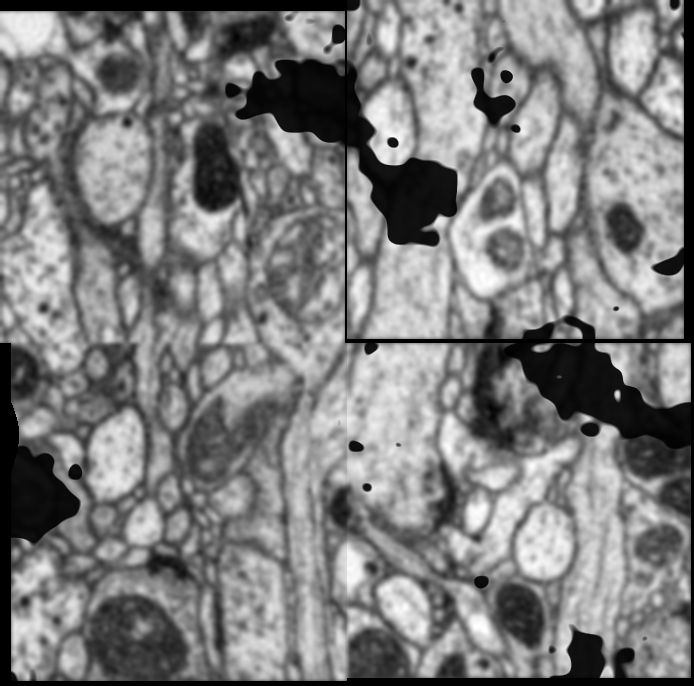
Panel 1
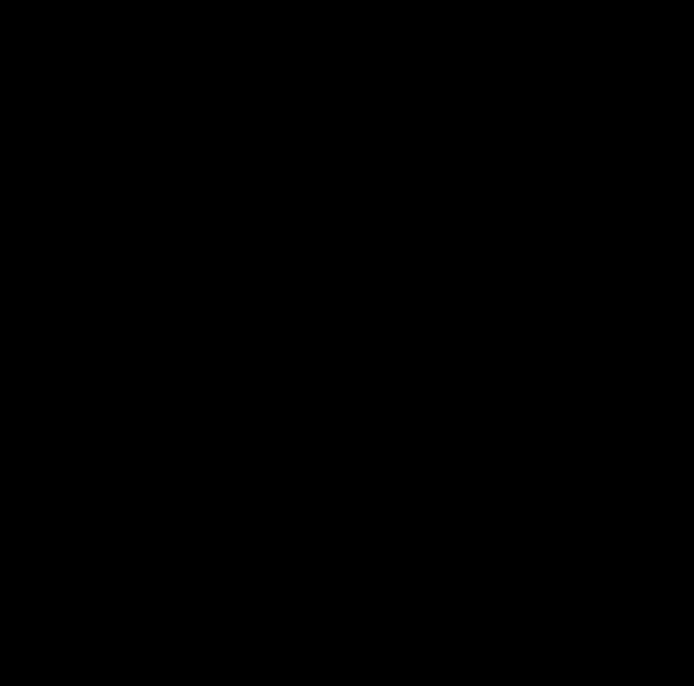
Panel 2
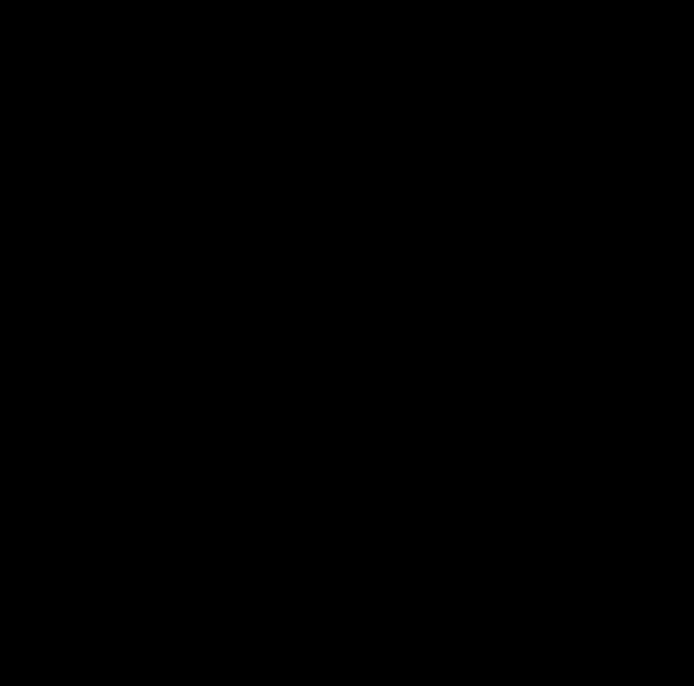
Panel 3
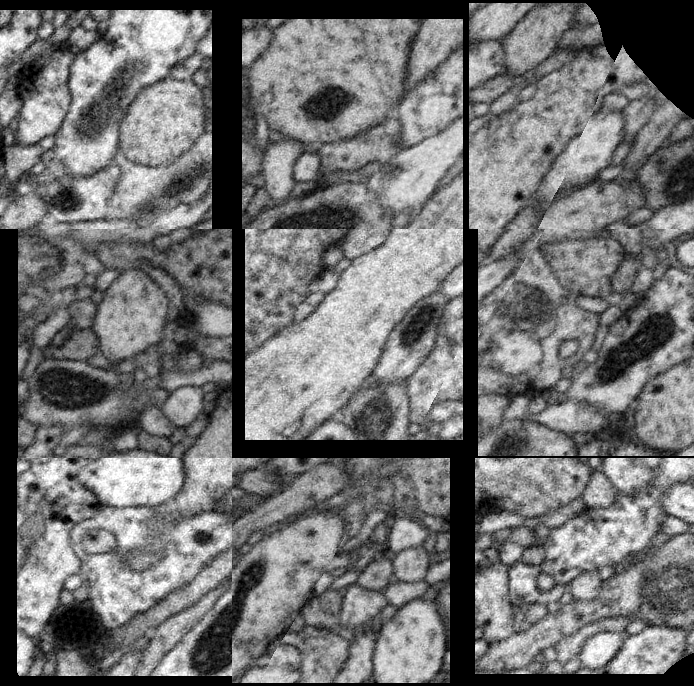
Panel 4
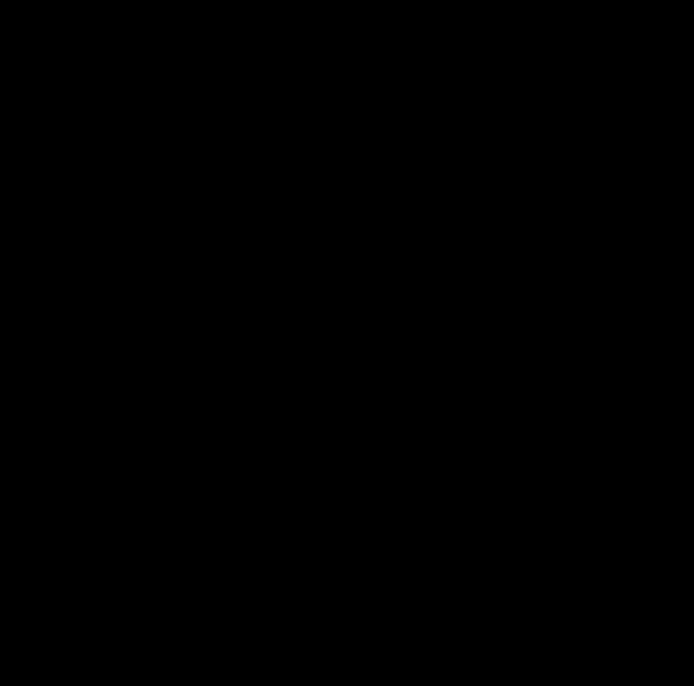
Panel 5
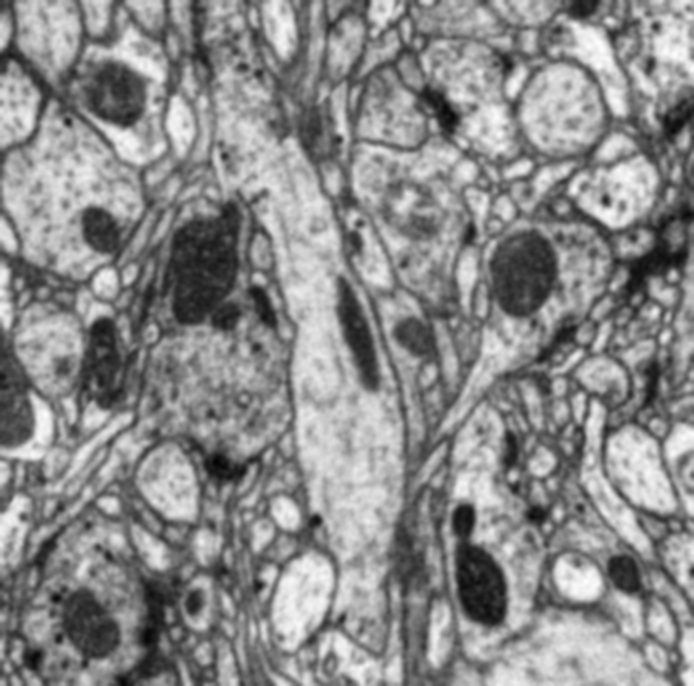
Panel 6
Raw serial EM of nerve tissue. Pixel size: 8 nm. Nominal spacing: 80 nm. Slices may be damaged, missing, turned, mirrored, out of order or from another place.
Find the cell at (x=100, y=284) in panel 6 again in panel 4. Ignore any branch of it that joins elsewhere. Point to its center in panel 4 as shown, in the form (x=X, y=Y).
(x=278, y=160)

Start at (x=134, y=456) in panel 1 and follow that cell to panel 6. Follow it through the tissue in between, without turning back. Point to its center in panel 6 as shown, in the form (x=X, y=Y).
(x=634, y=463)

